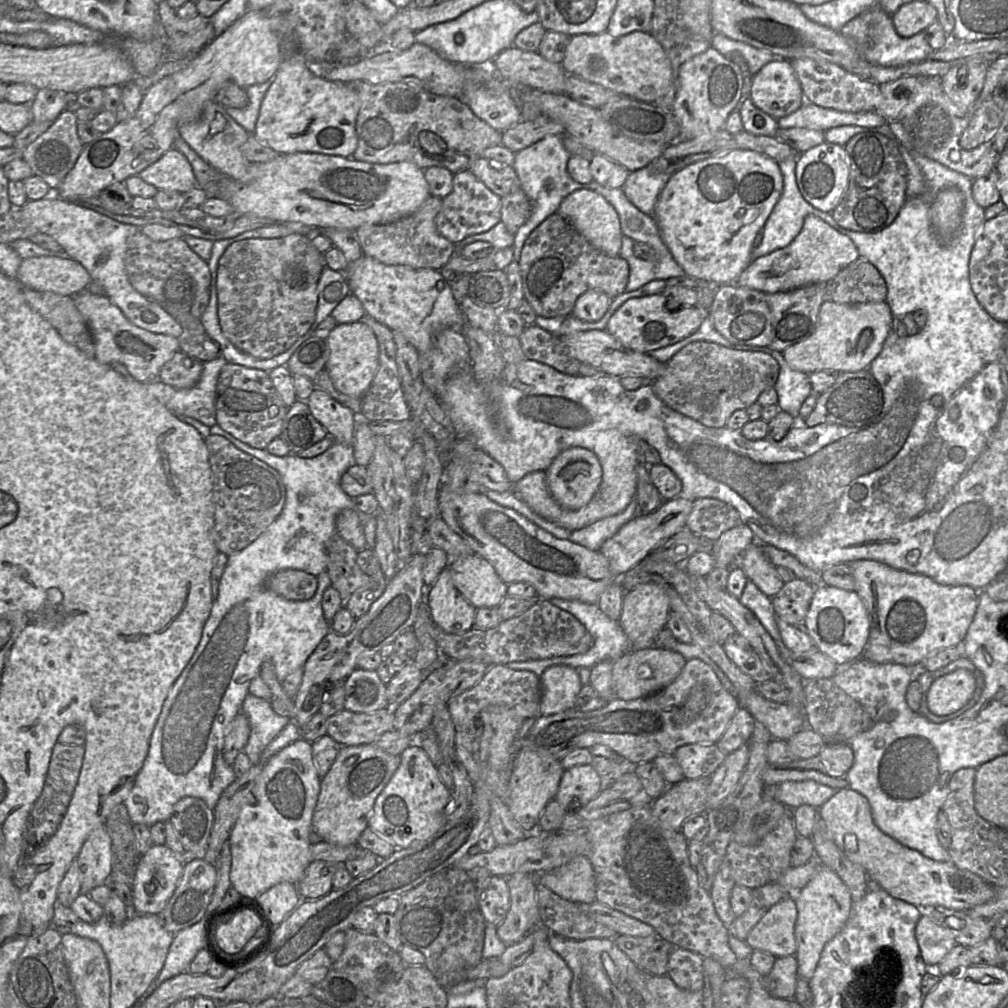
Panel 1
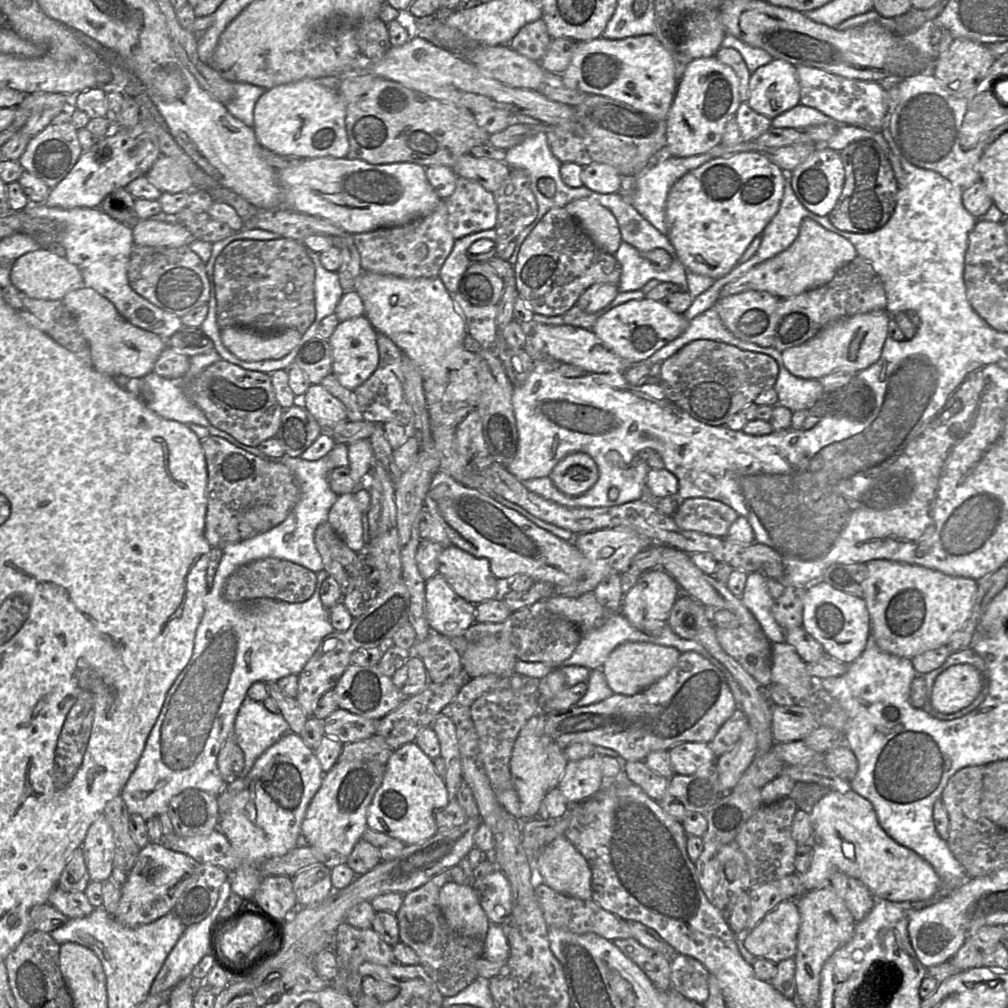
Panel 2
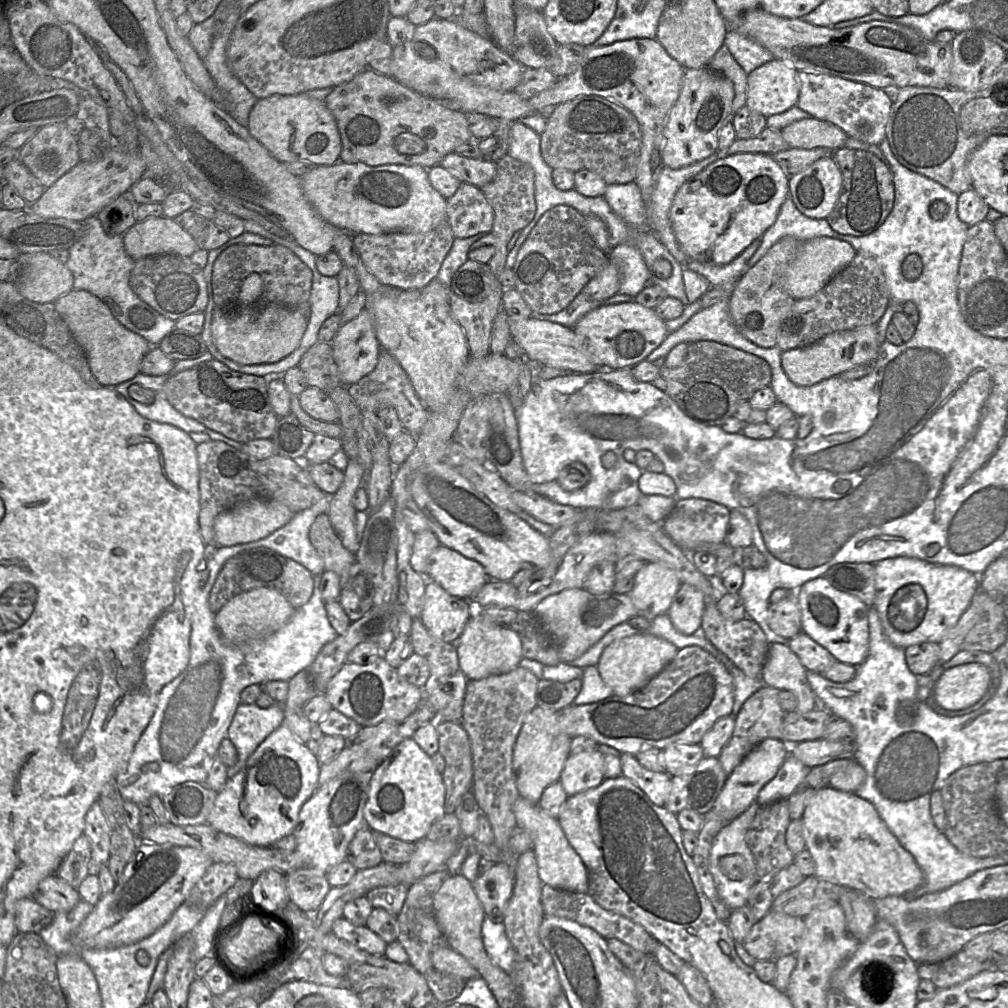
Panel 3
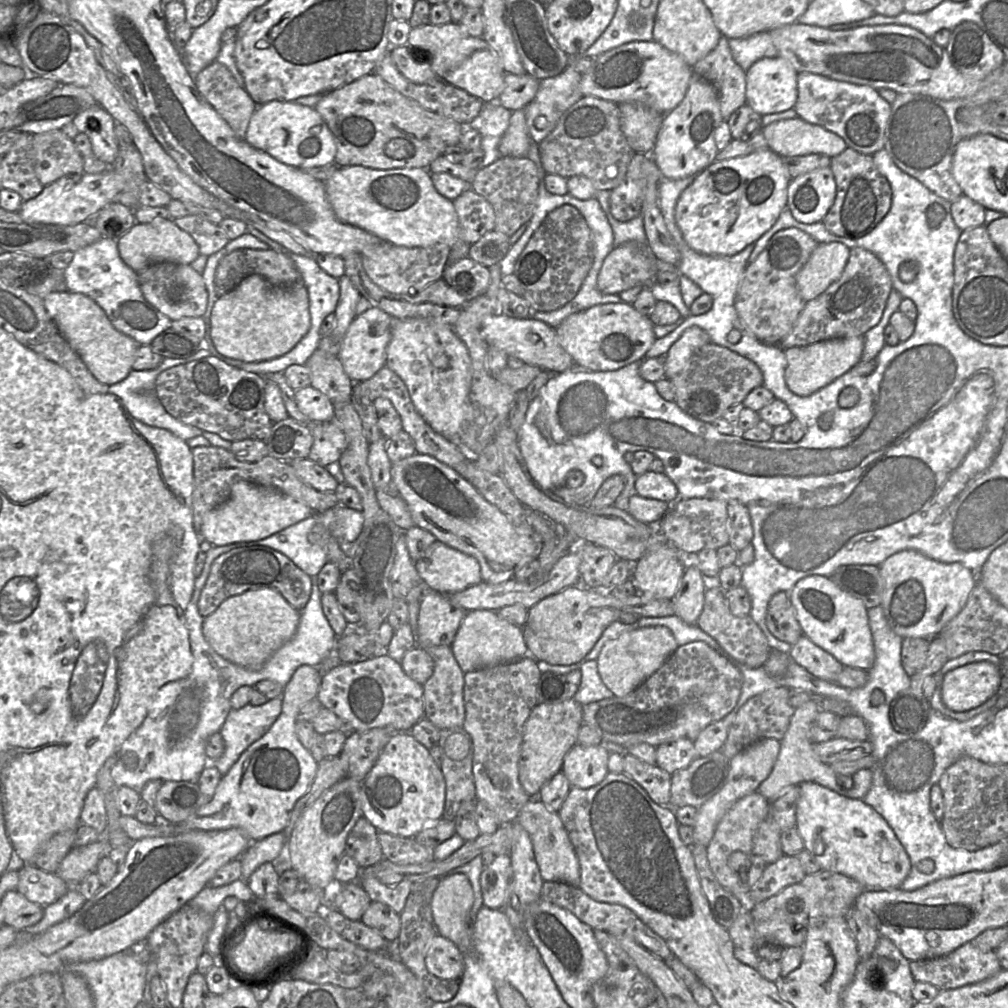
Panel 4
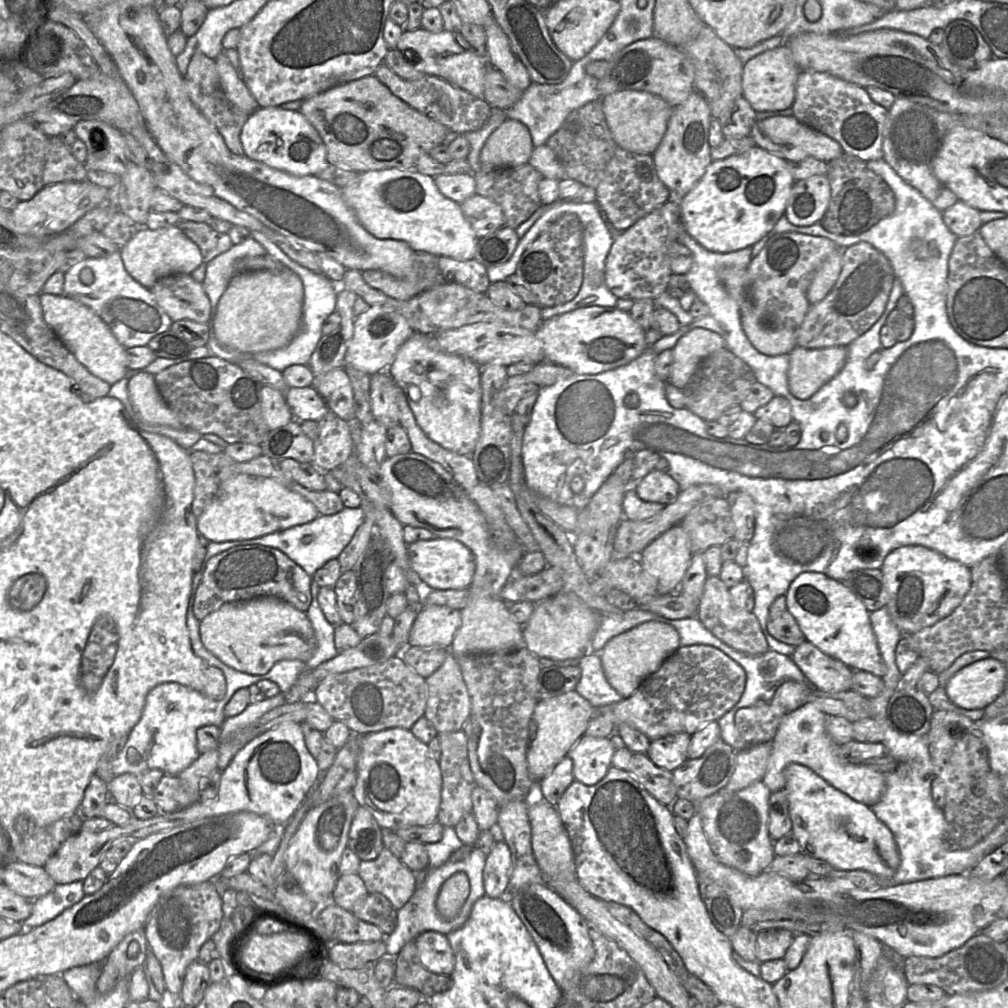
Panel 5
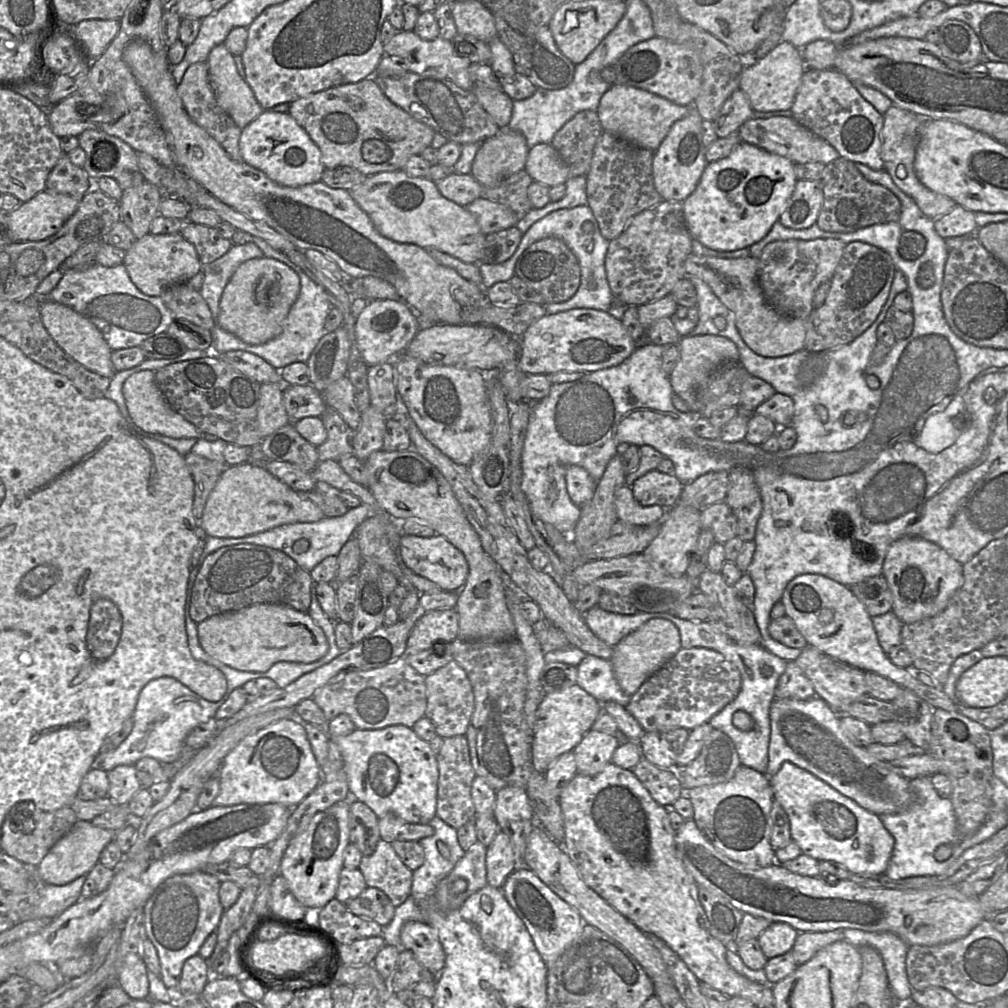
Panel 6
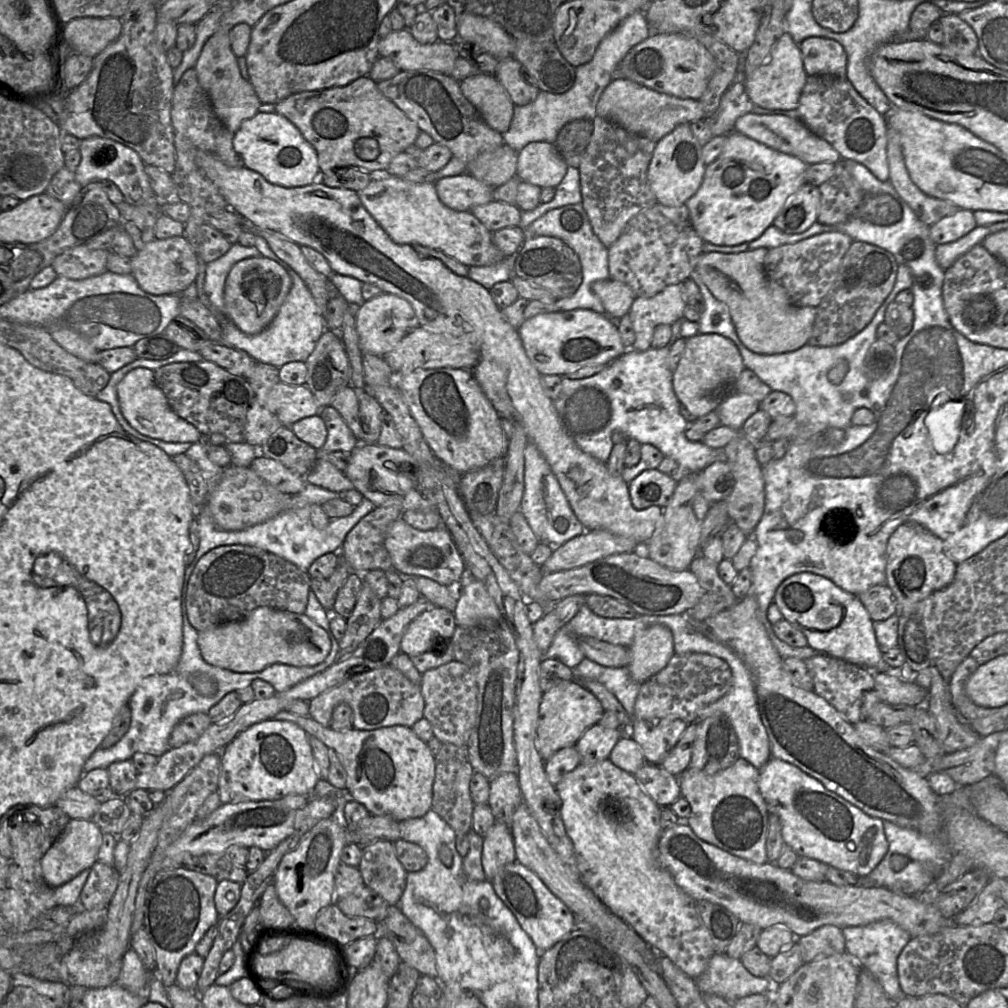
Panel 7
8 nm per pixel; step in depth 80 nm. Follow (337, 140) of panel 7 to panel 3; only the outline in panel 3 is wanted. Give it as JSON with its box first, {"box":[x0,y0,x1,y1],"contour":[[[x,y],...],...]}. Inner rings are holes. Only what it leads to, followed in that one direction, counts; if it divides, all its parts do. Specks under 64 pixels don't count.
{"box":[324,69,473,169],"contour":[[[370,69],[332,88],[324,103],[336,120],[342,143],[339,161],[345,163],[429,169],[439,165],[457,146],[473,138],[468,114],[442,105],[392,77]]]}

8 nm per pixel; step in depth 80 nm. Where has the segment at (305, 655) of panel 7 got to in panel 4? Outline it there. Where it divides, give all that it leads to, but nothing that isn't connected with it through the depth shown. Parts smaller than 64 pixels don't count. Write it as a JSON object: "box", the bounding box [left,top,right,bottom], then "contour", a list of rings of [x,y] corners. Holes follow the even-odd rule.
{"box":[203,588,300,671],"contour":[[[262,588],[227,598],[211,615],[203,618],[203,635],[216,653],[236,665],[258,671],[294,636],[300,612],[277,590]]]}

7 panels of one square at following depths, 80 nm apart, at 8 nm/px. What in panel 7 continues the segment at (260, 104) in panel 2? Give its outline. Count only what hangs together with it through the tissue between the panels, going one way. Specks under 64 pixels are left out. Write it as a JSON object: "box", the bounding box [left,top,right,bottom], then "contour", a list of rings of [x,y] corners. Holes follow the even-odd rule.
{"box":[233,112,320,188],"contour":[[[258,112],[245,120],[234,133],[233,148],[246,168],[260,173],[272,184],[295,188],[310,185],[318,179],[320,169],[316,150],[292,122],[278,113]]]}

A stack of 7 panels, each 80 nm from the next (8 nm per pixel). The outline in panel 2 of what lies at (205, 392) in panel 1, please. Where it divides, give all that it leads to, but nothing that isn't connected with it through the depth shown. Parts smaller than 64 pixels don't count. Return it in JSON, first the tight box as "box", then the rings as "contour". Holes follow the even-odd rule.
{"box":[124,350,221,428],"contour":[[[215,350],[207,354],[197,354],[189,357],[190,368],[182,377],[170,379],[151,372],[141,378],[130,378],[124,389],[144,405],[150,401],[151,403],[146,404],[146,406],[165,419],[174,420],[183,424],[197,424],[208,428],[210,426],[209,420],[206,418],[204,412],[188,397],[186,394],[186,386],[206,367],[221,359],[221,356]]]}

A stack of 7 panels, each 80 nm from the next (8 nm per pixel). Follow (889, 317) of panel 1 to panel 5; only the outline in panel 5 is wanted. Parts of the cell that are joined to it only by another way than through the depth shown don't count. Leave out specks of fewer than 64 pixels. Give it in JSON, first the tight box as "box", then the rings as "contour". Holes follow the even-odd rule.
{"box":[788,346,845,400],"contour":[[[796,346],[790,353],[788,386],[793,396],[805,400],[815,394],[845,365],[844,346],[807,349]]]}

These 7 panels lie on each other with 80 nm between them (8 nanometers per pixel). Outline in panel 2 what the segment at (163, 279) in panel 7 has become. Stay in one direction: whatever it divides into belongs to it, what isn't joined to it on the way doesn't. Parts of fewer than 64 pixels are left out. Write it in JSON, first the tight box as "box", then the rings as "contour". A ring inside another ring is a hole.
{"box":[131,220,194,247],"contour":[[[136,220],[131,229],[134,244],[140,246],[181,247],[194,240],[192,233],[180,223]]]}

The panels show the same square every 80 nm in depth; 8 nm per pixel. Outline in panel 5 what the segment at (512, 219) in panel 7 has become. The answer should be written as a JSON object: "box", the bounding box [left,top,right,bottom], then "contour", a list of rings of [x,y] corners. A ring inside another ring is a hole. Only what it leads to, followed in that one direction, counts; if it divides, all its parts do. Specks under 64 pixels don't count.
{"box":[460,193,505,239],"contour":[[[475,193],[460,207],[479,239],[505,226],[501,206],[487,197]]]}

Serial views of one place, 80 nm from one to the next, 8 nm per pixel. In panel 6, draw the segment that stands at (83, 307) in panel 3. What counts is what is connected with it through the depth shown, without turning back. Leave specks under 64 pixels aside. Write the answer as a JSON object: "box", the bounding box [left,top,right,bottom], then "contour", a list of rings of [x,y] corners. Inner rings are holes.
{"box":[40,299,116,377],"contour":[[[47,299],[41,302],[40,315],[45,329],[65,353],[88,370],[104,377],[113,377],[116,371],[111,361],[112,350],[101,331],[88,318],[68,306]]]}

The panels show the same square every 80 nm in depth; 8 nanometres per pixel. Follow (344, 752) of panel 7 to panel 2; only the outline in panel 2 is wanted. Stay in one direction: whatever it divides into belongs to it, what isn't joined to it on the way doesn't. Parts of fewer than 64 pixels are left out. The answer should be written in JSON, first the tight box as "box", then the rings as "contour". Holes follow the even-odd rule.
{"box":[367,743,449,846],"contour":[[[415,743],[404,744],[394,751],[386,763],[381,786],[376,791],[368,808],[367,825],[369,828],[402,841],[406,846],[421,843],[437,832],[435,815],[449,803],[449,795],[444,780],[435,770],[433,760]]]}

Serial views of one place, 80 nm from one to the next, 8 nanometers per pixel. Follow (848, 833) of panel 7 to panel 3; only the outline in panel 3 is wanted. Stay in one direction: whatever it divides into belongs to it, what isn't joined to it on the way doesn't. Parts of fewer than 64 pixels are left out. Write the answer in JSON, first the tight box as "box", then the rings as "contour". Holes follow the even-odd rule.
{"box":[801,786,924,900],"contour":[[[829,786],[819,788],[808,799],[801,820],[805,847],[815,862],[814,875],[818,878],[858,890],[873,900],[902,896],[923,884],[924,874],[913,855],[888,829],[874,805],[856,793],[843,792]]]}

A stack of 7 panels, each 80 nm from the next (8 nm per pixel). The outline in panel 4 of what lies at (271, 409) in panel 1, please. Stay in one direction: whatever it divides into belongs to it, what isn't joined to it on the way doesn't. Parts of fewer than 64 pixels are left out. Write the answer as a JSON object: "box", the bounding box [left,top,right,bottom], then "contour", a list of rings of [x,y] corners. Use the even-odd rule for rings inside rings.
{"box":[155,355,273,441],"contour":[[[210,355],[162,371],[155,381],[155,393],[166,411],[184,424],[216,433],[228,441],[243,439],[266,441],[273,426],[273,422],[264,407],[266,381],[262,375],[231,366]]]}

